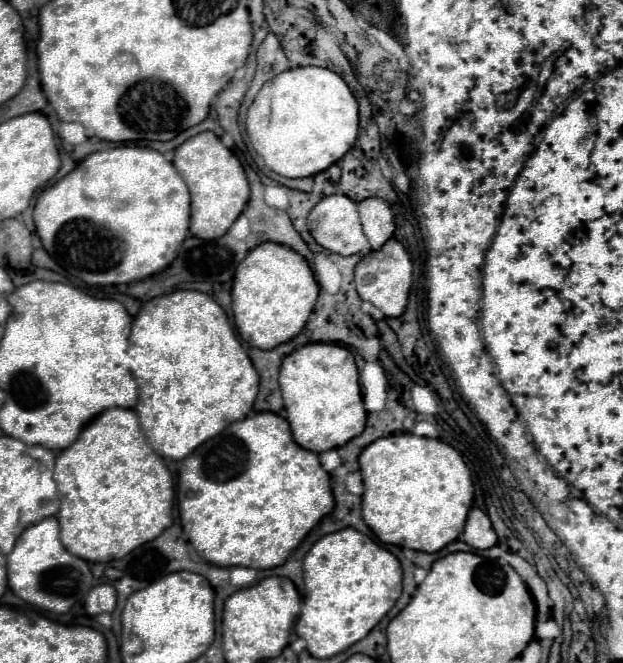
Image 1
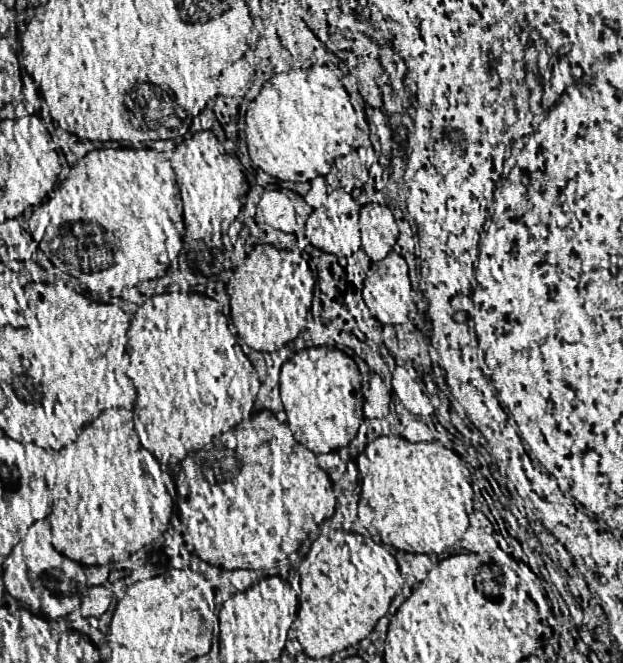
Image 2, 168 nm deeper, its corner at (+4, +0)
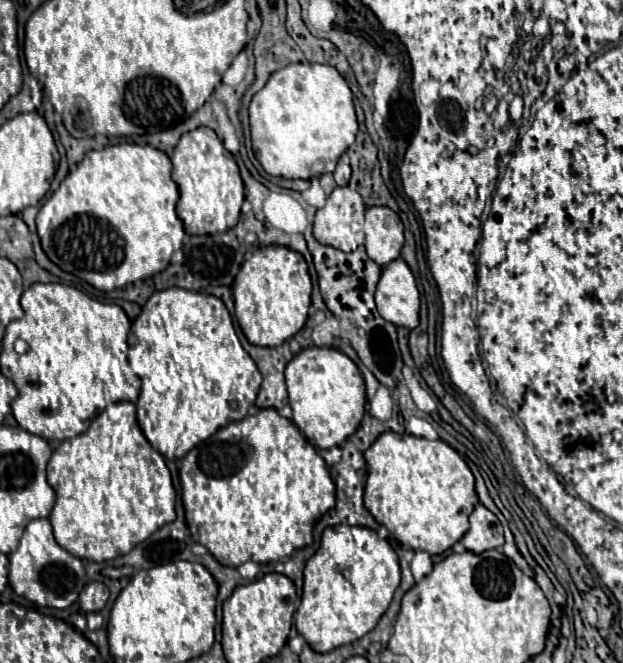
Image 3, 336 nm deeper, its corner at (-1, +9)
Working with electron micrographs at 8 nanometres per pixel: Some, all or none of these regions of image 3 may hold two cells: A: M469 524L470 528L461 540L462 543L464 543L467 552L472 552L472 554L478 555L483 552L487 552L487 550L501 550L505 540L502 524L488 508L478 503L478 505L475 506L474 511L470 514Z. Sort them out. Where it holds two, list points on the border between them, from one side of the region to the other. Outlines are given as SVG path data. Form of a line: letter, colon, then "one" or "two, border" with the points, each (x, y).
A: one

